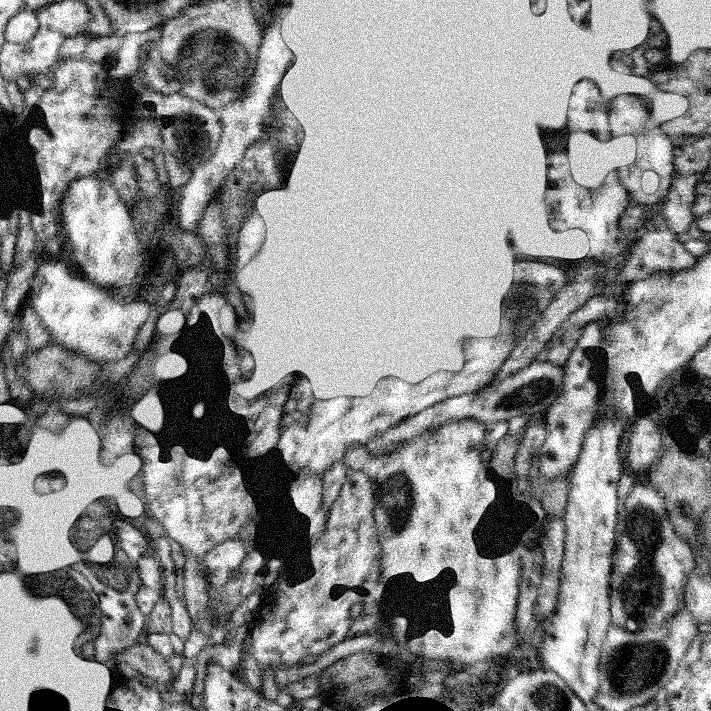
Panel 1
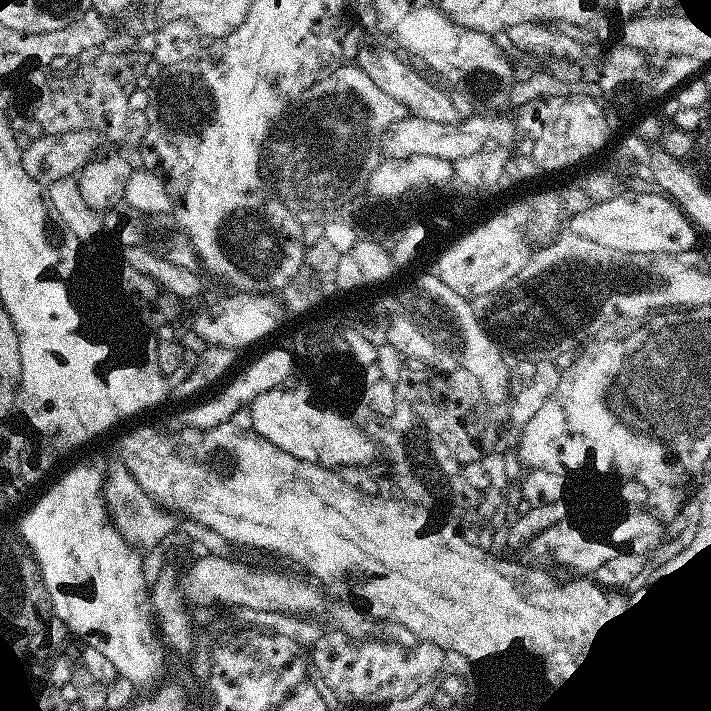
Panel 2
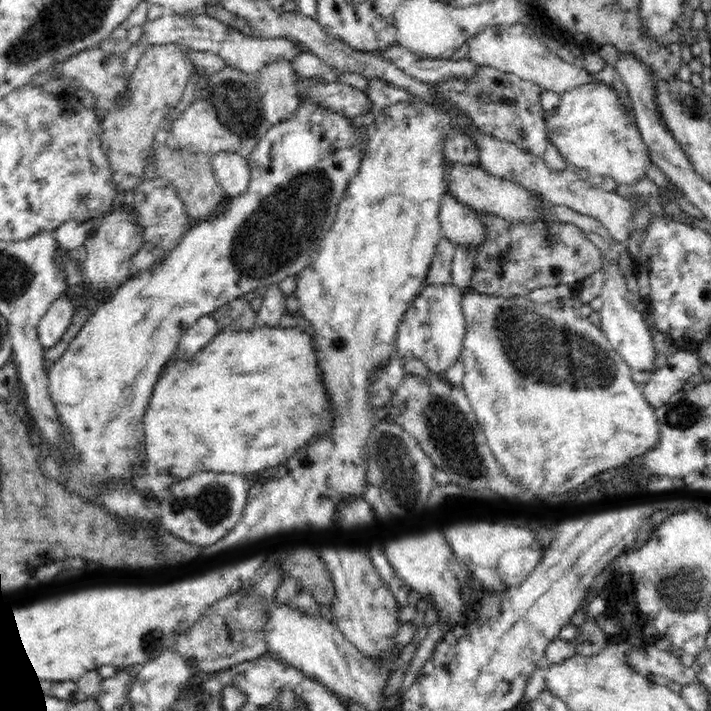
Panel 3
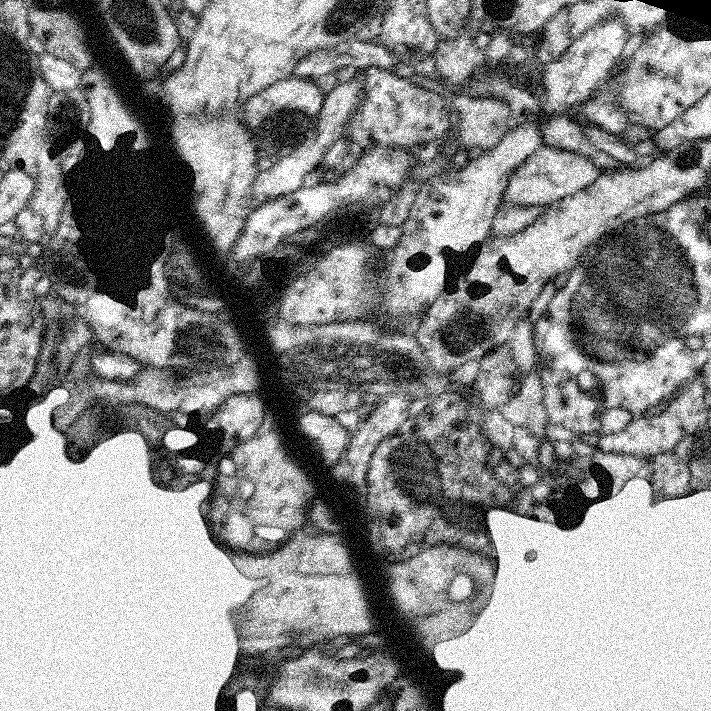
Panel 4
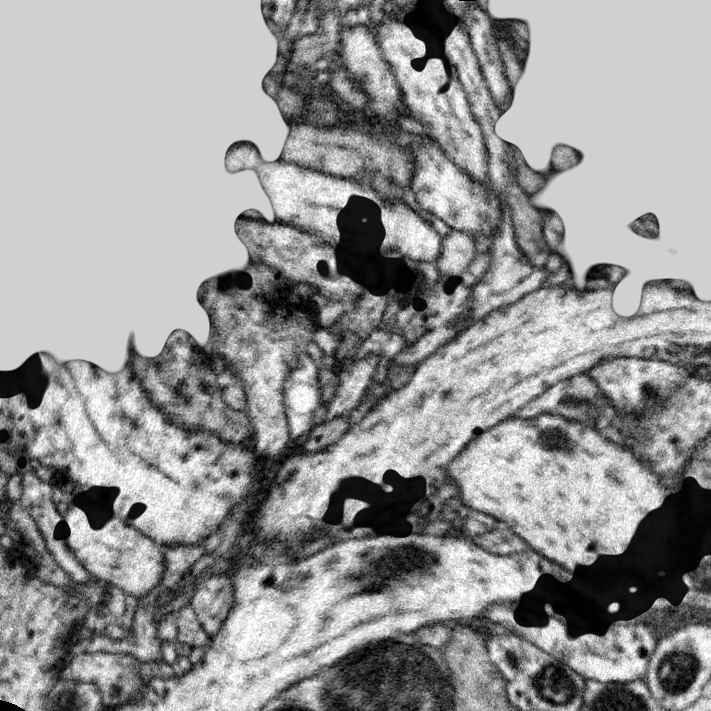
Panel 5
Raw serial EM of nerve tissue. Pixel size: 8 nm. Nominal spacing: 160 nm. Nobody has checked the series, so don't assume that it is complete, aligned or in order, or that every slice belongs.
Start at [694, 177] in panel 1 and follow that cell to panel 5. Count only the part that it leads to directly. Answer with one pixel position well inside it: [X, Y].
[189, 628]

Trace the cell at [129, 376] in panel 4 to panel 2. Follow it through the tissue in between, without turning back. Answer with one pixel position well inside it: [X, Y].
[144, 193]

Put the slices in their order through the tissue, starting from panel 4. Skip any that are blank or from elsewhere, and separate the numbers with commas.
4, 2, 3, 5, 1

